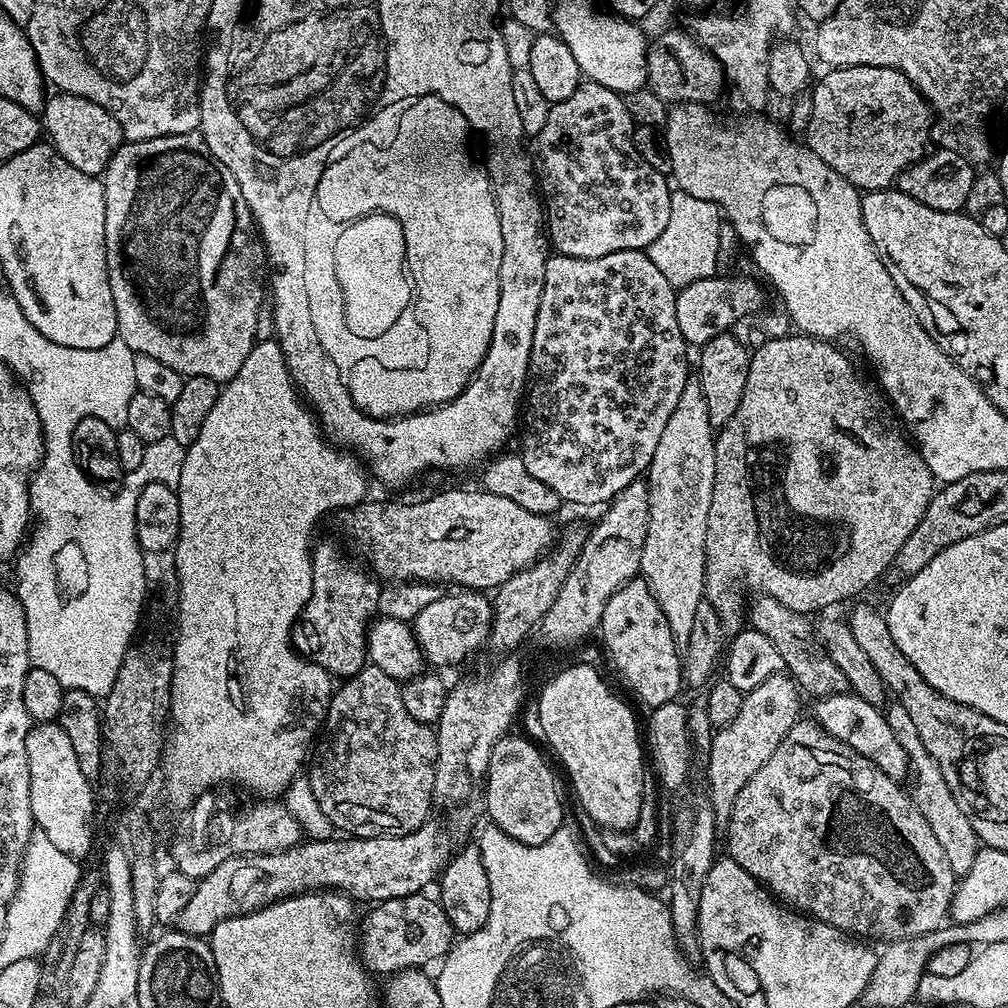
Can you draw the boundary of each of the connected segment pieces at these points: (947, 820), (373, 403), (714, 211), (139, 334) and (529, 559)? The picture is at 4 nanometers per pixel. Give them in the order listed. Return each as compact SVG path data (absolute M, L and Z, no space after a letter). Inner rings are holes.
M895 702L889 703L886 717L890 730L894 732L894 738L898 738L898 746L906 750L911 775L913 777L916 775L914 803L926 818L926 822L930 822L930 830L934 830L934 838L938 838L942 850L946 850L946 858L950 858L950 866L954 874L957 878L963 878L974 866L976 856L982 847L974 826L970 826L970 818L966 818L958 802L954 802L954 794L950 794L950 786L946 786L946 780L942 778L942 772L938 770L937 763L934 762L934 758L930 758L926 746L922 746L922 738L918 738L918 730L914 727L914 721L911 720L906 706Z
M422 102L419 106L414 106L412 112L406 114L406 118L402 118L402 135L396 140L392 147L386 150L378 150L375 147L363 147L362 150L352 152L351 156L347 156L339 164L328 169L327 175L324 175L323 184L320 184L320 204L323 204L324 212L329 215L337 215L340 218L346 218L347 215L361 217L362 214L370 214L371 212L384 213L390 215L401 223L404 228L412 228L412 249L410 255L416 256L418 260L424 260L422 264L426 264L428 268L428 302L426 300L420 304L420 308L428 308L428 312L440 312L440 316L444 316L444 320L448 320L448 324L452 324L452 320L456 320L456 364L426 364L420 370L414 370L412 361L406 361L404 370L410 372L390 372L384 370L376 364L372 364L369 369L363 366L356 367L354 376L352 376L352 388L349 393L354 398L354 402L367 416L377 418L399 418L402 416L411 416L414 412L423 412L439 408L442 404L449 404L449 396L458 398L458 394L464 392L464 388L472 381L473 376L480 372L480 364L486 358L488 347L492 341L494 334L494 318L498 314L498 302L500 301L500 271L502 270L502 222L498 222L497 206L493 202L492 183L488 177L487 171L474 162L471 154L466 150L470 132L466 128L466 123L460 120L460 116L456 116L456 112L452 112L448 105L439 102Z
M680 198L675 201L670 210L670 220L662 234L654 238L648 247L647 254L662 270L666 282L679 290L696 280L711 280L717 275L716 260L721 257L719 236L722 231L722 213L710 200L702 198Z
M199 131L178 134L177 136L159 136L149 140L133 140L121 143L120 149L112 155L102 173L104 197L106 198L106 266L110 278L110 294L114 294L116 327L119 339L130 346L130 350L142 356L158 358L166 362L181 376L201 376L215 380L223 386L242 370L246 354L250 354L252 345L257 343L256 323L260 320L260 307L266 304L266 253L264 242L260 239L252 212L242 198L242 190L226 166L222 166L212 157L212 151L206 146Z
M448 488L417 504L379 504L371 500L343 509L342 516L345 530L360 547L361 554L368 556L371 571L384 582L452 584L448 586L459 586L464 590L495 590L518 570L536 563L554 544L553 521L549 517L530 514L530 510L522 510L518 502L493 492L463 492L460 488Z

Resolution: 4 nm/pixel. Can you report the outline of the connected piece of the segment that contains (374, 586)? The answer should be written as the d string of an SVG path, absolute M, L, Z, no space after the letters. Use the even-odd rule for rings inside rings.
M324 540L311 549L312 593L302 613L303 619L312 623L316 635L315 663L322 665L329 676L347 678L358 674L369 659L368 630L371 612L377 611L380 603L381 581L367 567L359 568Z

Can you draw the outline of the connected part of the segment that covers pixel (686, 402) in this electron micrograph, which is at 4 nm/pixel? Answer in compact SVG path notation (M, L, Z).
M689 378L682 390L682 398L678 398L678 406L674 406L674 414L670 414L670 422L666 422L666 430L662 430L658 450L654 450L654 458L646 473L648 529L640 562L641 575L648 581L671 628L672 636L680 644L688 642L693 622L698 619L698 606L703 601L706 558L704 547L710 502L714 494L715 461L716 437L710 422L710 410L706 410L706 394L702 394L699 379Z

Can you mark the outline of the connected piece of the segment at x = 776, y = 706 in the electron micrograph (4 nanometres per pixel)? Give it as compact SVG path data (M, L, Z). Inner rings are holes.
M777 674L766 678L762 686L744 693L744 701L738 714L728 724L717 727L712 736L712 749L708 752L708 800L713 817L727 818L734 810L734 798L738 798L742 786L762 770L762 766L778 750L778 742L801 719L801 693L791 676Z

